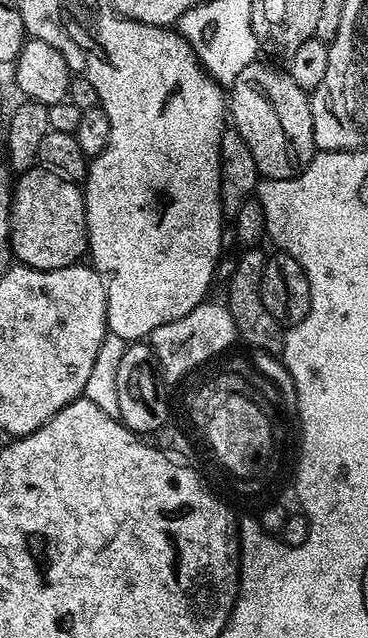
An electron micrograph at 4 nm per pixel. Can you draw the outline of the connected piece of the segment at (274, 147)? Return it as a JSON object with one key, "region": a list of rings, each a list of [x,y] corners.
{"region":[[[256,59],[245,67],[229,87],[229,117],[232,126],[248,144],[260,176],[270,180],[287,180],[296,176],[307,168],[317,152],[310,94],[299,87],[288,70],[282,66],[279,68],[263,62],[263,59]]]}

